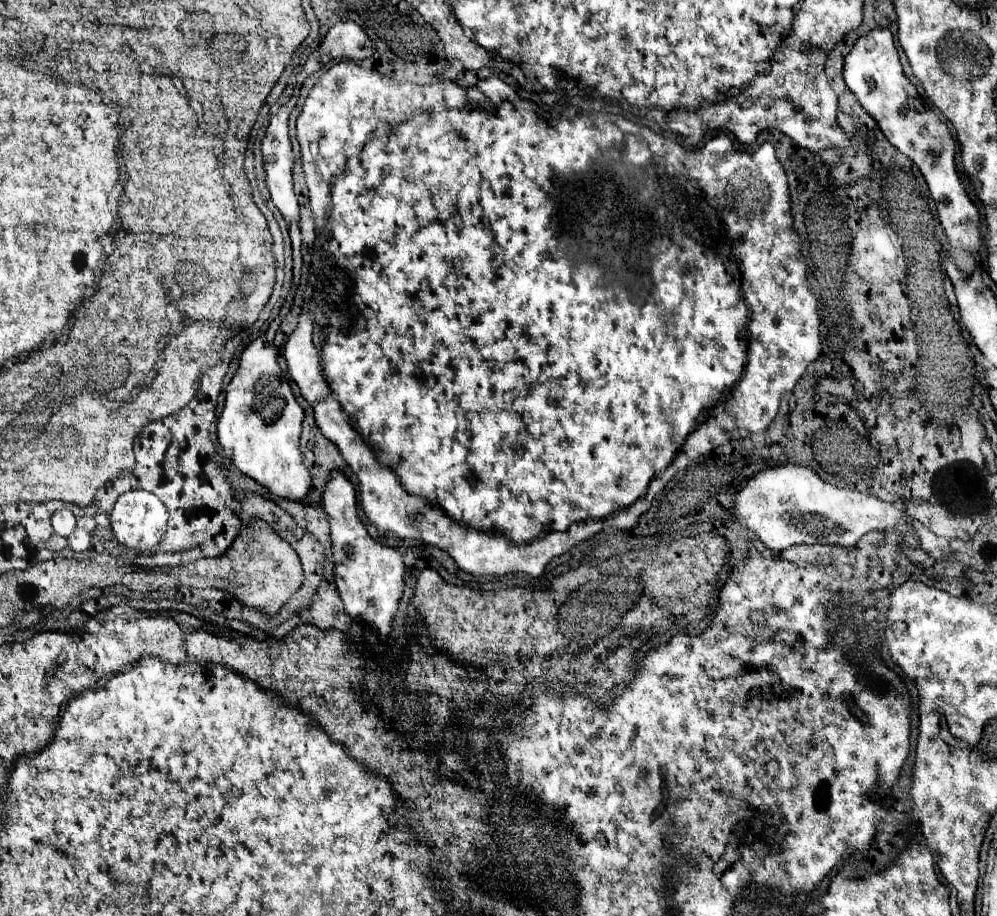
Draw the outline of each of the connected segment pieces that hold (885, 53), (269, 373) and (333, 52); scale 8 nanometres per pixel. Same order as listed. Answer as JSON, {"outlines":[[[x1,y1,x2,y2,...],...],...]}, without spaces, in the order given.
{"outlines":[[[875,28,867,36,861,36,845,58,843,78,847,88,857,96,859,104,867,110,867,114,877,120,885,138,905,156,909,156,925,176,931,198,937,206,939,222,947,234,947,240,951,240,951,254,977,254,981,248,979,212,963,190,963,184,957,176,955,140,947,124,941,122,929,106,925,106,915,86,905,78,891,30]],[[247,348,227,386,225,408,217,424,221,456,227,458,239,474,253,478,271,494,299,502,309,494,313,482,299,448,304,416,291,388,281,388,281,368,277,364,275,348]],[[337,22,319,48,333,60,365,60,375,52,375,44,355,22]]]}

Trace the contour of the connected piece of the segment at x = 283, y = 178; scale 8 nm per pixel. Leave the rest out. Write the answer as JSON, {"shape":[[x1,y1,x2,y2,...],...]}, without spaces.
{"shape":[[291,104,279,108,277,114,271,116,267,134,261,142,261,152,265,156,265,170,267,170,267,186,273,192,273,188,283,188,291,184,291,174,289,170,295,164,295,154,291,150,291,140,289,140,289,114,291,114]]}

